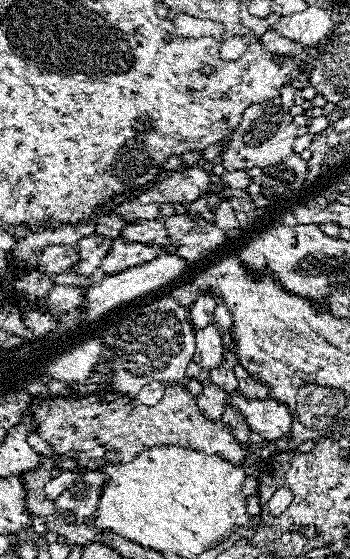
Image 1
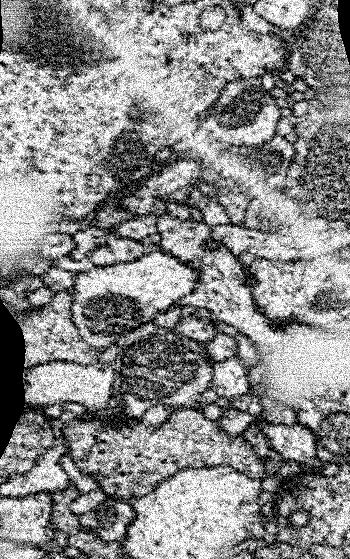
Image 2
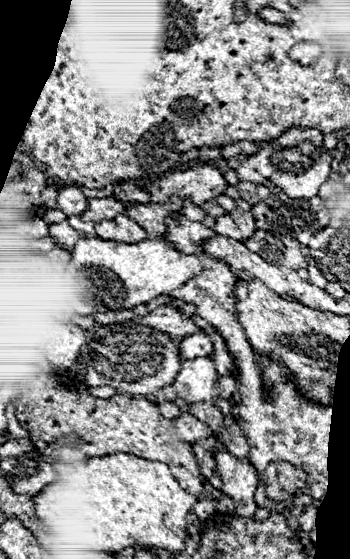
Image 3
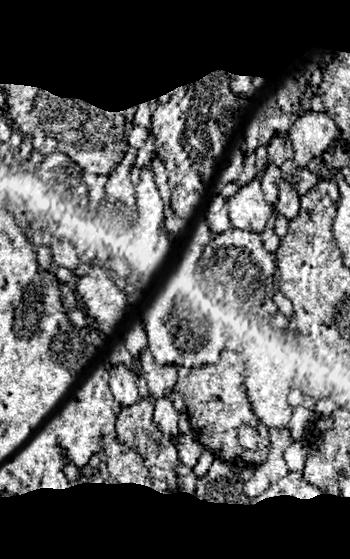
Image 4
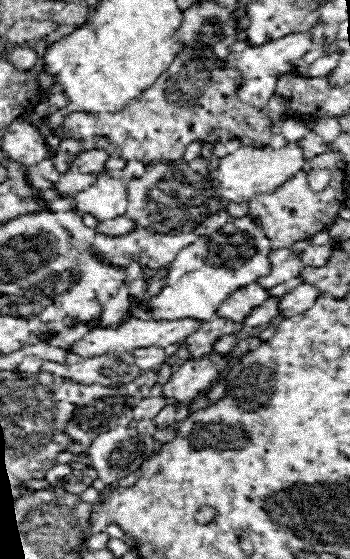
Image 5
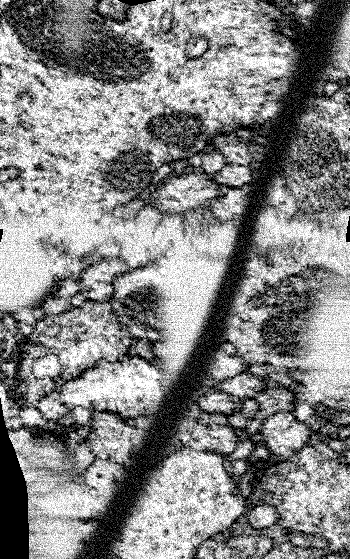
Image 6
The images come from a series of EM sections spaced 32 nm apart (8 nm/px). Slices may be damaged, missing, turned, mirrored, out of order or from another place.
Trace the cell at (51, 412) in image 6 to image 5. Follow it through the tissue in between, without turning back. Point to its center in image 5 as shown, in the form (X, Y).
(311, 144)

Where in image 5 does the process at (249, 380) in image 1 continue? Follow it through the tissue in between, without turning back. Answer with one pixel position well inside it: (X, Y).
(42, 175)

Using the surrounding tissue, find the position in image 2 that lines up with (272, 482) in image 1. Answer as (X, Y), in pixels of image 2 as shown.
(291, 499)

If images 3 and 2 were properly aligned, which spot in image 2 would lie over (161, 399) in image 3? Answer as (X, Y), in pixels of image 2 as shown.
(205, 403)

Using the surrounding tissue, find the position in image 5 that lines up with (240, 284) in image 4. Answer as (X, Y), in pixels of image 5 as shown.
(185, 192)

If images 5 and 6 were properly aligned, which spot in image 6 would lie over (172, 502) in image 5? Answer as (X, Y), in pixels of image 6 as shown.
(227, 67)

